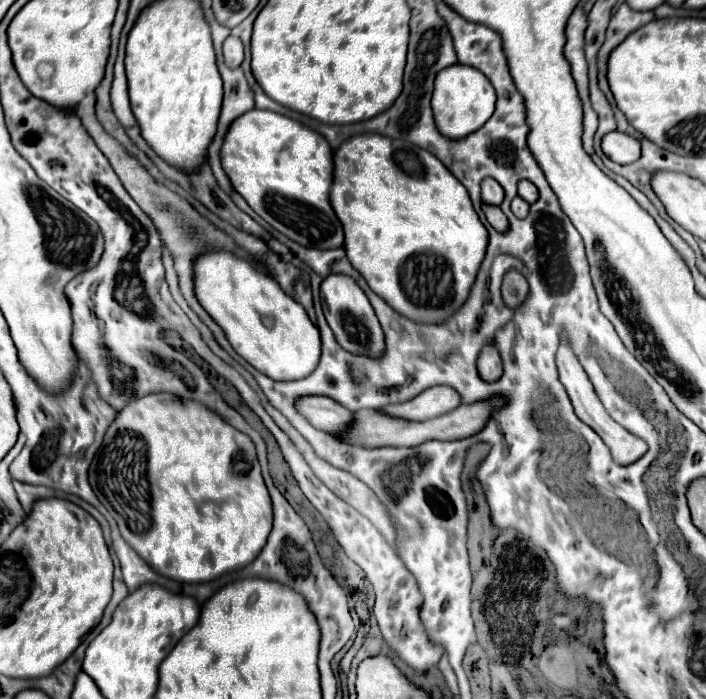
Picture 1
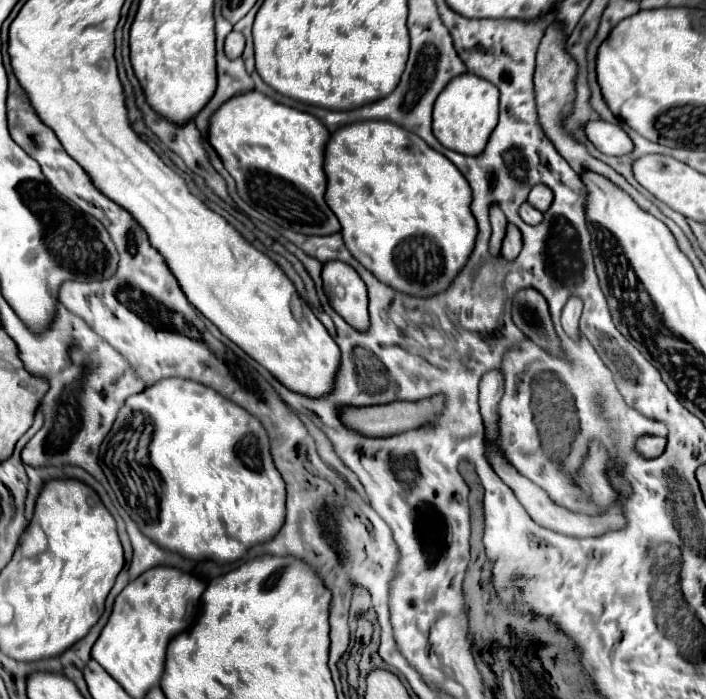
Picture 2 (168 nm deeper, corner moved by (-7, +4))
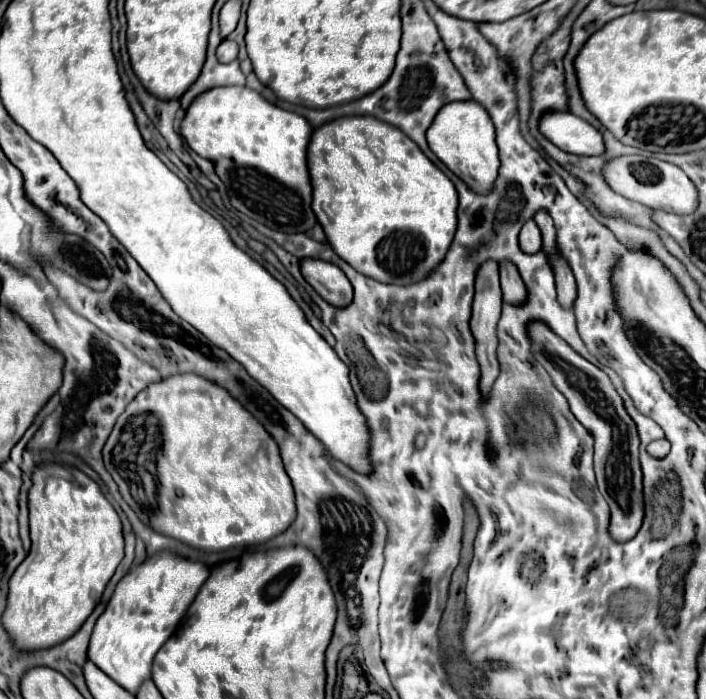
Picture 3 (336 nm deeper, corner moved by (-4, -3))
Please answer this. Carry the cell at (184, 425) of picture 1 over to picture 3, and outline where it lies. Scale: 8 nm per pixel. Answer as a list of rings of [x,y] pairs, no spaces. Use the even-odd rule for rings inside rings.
[[[194,373],[172,375],[150,383],[132,399],[124,413],[142,419],[138,423],[146,427],[156,427],[156,433],[162,431],[162,451],[154,473],[154,499],[150,499],[150,503],[138,503],[134,499],[132,505],[138,517],[144,523],[150,523],[154,531],[180,539],[196,549],[224,551],[238,545],[264,543],[286,531],[296,519],[294,487],[286,475],[276,441],[262,423],[258,423],[258,419],[220,385]]]

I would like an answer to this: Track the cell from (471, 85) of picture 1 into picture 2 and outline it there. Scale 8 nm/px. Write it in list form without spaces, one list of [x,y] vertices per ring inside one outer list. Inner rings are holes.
[[[471,72],[455,76],[439,94],[433,108],[433,132],[439,142],[461,154],[481,154],[499,116],[499,90]]]

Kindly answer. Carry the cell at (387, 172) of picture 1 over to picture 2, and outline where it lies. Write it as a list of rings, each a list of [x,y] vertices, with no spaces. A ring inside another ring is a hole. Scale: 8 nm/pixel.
[[[365,120],[331,134],[325,148],[325,174],[325,200],[341,222],[345,246],[377,280],[409,296],[435,296],[453,284],[473,254],[479,228],[471,212],[471,186],[449,158],[397,124]]]

